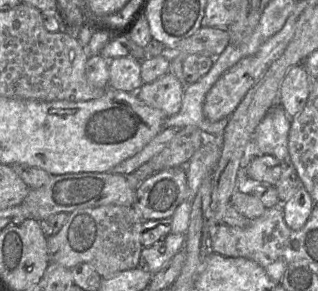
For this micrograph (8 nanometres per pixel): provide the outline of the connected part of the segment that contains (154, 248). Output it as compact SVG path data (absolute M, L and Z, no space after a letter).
M170 233L149 247L143 247L139 258L139 267L155 274L178 253L185 244L185 234Z

